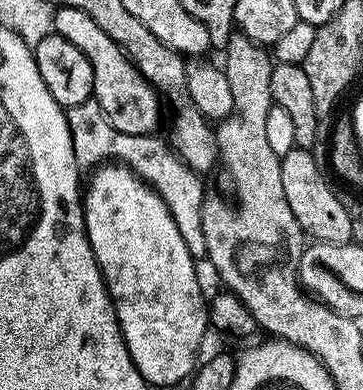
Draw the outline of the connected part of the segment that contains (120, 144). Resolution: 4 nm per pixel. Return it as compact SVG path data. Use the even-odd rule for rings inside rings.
M87 99L79 102L79 106L71 106L65 113L67 126L71 130L71 146L75 154L78 169L96 169L106 162L120 162L126 168L136 172L149 187L155 189L167 202L179 230L183 234L183 242L187 242L187 250L195 258L205 256L203 242L203 202L207 189L201 185L202 177L191 166L183 162L177 153L160 135L132 136L123 134L111 126L111 122L103 114L99 102Z

